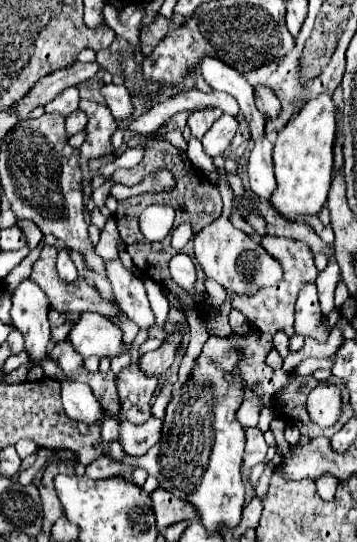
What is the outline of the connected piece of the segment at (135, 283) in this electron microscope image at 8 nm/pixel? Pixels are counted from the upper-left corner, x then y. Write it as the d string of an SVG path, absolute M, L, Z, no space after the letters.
M120 259L114 261L104 261L106 265L106 279L112 285L114 297L120 305L120 309L128 315L128 319L132 319L140 329L150 329L156 325L154 313L150 309L144 285L138 277L132 275L132 271L128 271Z

